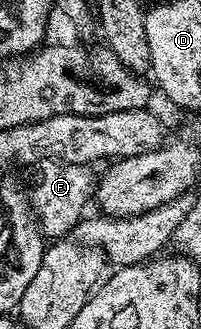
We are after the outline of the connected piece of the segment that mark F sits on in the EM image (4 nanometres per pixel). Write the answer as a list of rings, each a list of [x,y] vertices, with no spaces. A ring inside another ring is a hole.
[[[49,160],[39,163],[31,171],[33,172],[32,186],[30,182],[26,193],[36,225],[39,226],[40,233],[45,239],[60,240],[71,235],[81,218],[85,217],[84,205],[90,202],[94,194],[94,178],[92,182],[92,174],[88,170],[91,169],[79,162]]]

